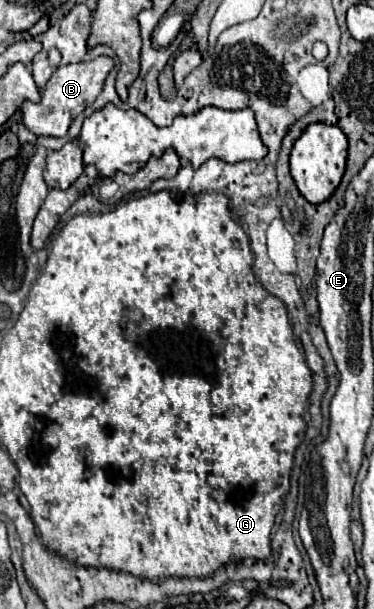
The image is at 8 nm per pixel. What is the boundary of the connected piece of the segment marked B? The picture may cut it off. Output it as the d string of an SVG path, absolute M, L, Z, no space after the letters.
M98 56L96 60L90 60L90 62L60 66L50 76L50 80L46 82L46 86L42 90L42 100L40 102L28 102L26 100L22 104L24 106L22 108L22 112L24 112L24 126L30 132L34 132L36 136L66 136L72 120L80 112L84 112L84 108L94 104L94 100L102 92L106 76L108 76L108 72L112 68L114 68L114 60L108 58L108 56Z

